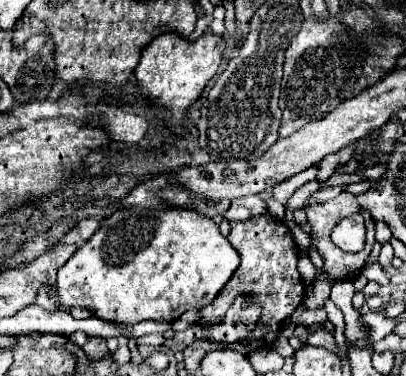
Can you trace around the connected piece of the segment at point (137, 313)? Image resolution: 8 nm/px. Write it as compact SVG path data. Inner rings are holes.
M122 206L100 220L98 232L94 232L86 244L78 248L76 254L62 266L58 272L56 294L60 306L80 306L90 310L96 318L116 324L138 324L142 320L172 322L186 310L200 310L208 306L230 280L232 272L236 272L236 268L238 256L234 256L234 248L220 234L214 220L186 208L136 210L132 206ZM118 226L124 228L122 234L116 232Z

